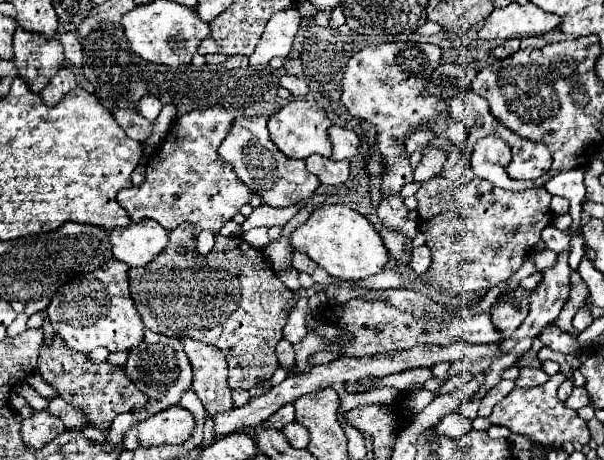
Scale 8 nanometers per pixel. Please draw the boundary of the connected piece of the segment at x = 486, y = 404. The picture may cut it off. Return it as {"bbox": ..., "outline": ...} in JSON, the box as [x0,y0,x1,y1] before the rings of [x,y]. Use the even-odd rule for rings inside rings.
{"bbox":[478,381,514,417],"outline":[[[500,381],[494,389],[490,389],[486,395],[484,395],[484,399],[480,401],[480,409],[478,409],[478,415],[480,417],[488,417],[490,413],[492,413],[492,407],[498,403],[498,401],[502,401],[506,395],[508,395],[508,391],[512,391],[514,389],[514,381]]]}

